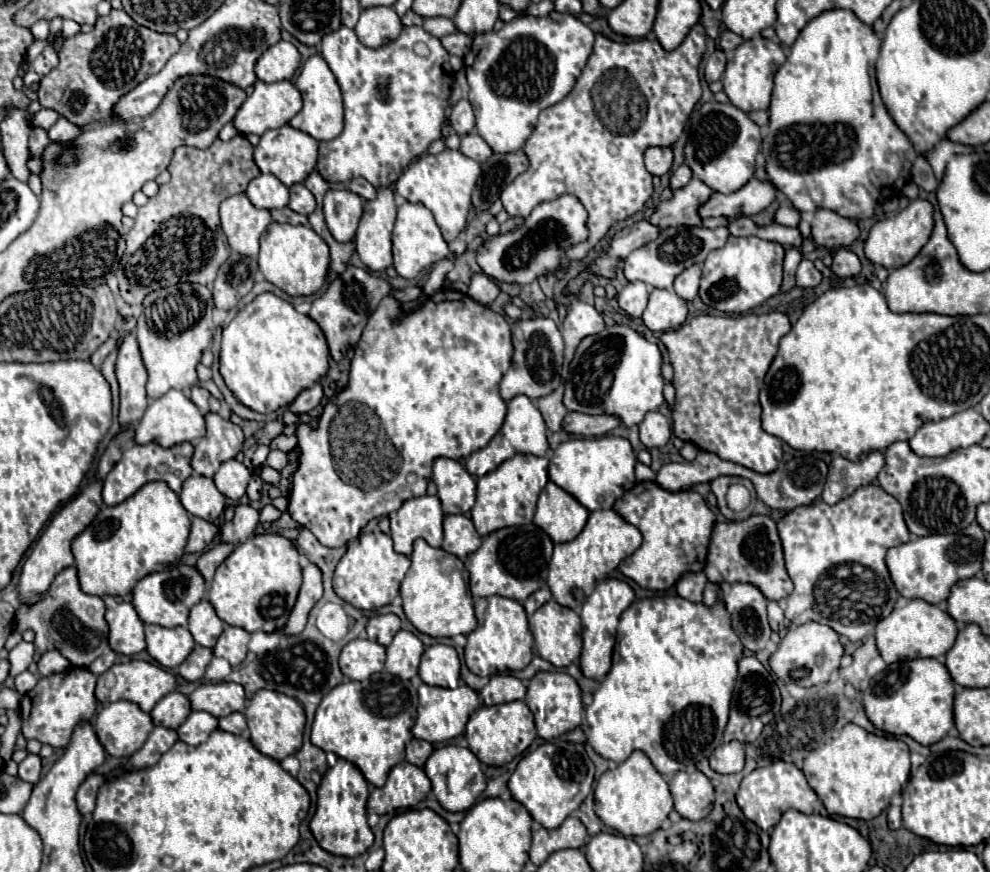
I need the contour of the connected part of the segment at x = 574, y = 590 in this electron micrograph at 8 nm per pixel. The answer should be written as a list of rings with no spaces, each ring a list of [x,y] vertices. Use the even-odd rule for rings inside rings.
[[[611,508],[591,512],[587,526],[575,540],[555,544],[547,576],[547,584],[553,598],[561,606],[579,612],[585,598],[589,598],[593,584],[605,578],[611,570],[615,570],[623,558],[627,558],[629,554],[633,554],[633,550],[637,550],[637,546],[641,546],[641,532],[633,524],[629,524],[617,510]]]

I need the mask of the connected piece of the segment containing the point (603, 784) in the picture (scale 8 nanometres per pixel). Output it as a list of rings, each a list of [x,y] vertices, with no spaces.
[[[635,750],[623,764],[615,770],[607,770],[593,792],[595,814],[603,820],[605,826],[621,832],[623,836],[645,836],[661,828],[663,820],[673,810],[673,798],[669,794],[669,786],[659,776],[651,760]]]

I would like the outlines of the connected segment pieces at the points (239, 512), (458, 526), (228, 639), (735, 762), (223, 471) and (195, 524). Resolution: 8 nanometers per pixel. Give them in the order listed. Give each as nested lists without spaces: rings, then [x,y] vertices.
[[[237,504],[235,516],[231,522],[221,526],[221,540],[223,542],[245,542],[259,524],[259,510],[249,504]]]
[[[463,514],[445,516],[443,530],[445,530],[445,540],[441,548],[455,554],[461,560],[465,560],[471,552],[475,552],[481,546],[481,536],[477,534],[469,516]]]
[[[225,626],[223,634],[219,636],[219,640],[217,640],[215,648],[213,648],[213,654],[219,656],[219,658],[229,660],[231,666],[239,666],[247,656],[249,638],[251,638],[251,634],[247,630],[243,630],[243,628]]]
[[[737,740],[727,742],[711,754],[709,762],[711,762],[711,768],[719,774],[741,772],[745,766],[745,744]]]
[[[227,460],[221,464],[221,468],[217,470],[217,474],[213,476],[215,480],[215,486],[217,490],[231,498],[231,500],[239,500],[245,496],[245,488],[247,488],[247,482],[251,480],[253,472],[239,460]]]
[[[193,518],[191,520],[191,534],[189,534],[185,552],[203,552],[213,542],[215,534],[217,534],[217,526],[213,526],[207,520]]]

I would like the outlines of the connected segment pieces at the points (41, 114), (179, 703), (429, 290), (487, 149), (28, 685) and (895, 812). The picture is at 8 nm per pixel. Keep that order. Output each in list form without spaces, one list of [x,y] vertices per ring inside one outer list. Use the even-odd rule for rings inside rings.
[[[41,108],[37,114],[33,114],[33,124],[35,126],[41,126],[45,130],[49,130],[55,122],[57,122],[59,114],[55,110],[49,110],[49,108]]]
[[[171,692],[167,694],[163,700],[157,702],[157,706],[151,710],[151,718],[153,724],[157,726],[169,726],[169,728],[177,728],[181,726],[181,722],[185,722],[185,718],[191,714],[191,702],[187,696],[183,696],[181,692]]]
[[[445,258],[434,265],[423,286],[423,291],[427,296],[431,297],[442,289],[445,276],[454,267],[454,262],[452,258]]]
[[[475,132],[461,136],[461,152],[463,152],[465,156],[477,160],[479,164],[485,162],[485,160],[493,154],[491,146],[489,146],[479,134],[475,134]]]
[[[25,670],[25,672],[21,672],[21,674],[15,676],[15,690],[17,690],[19,694],[29,692],[35,684],[37,684],[37,678],[35,678],[29,670]]]
[[[895,794],[887,812],[887,820],[889,820],[889,828],[897,830],[901,828],[901,794]]]

